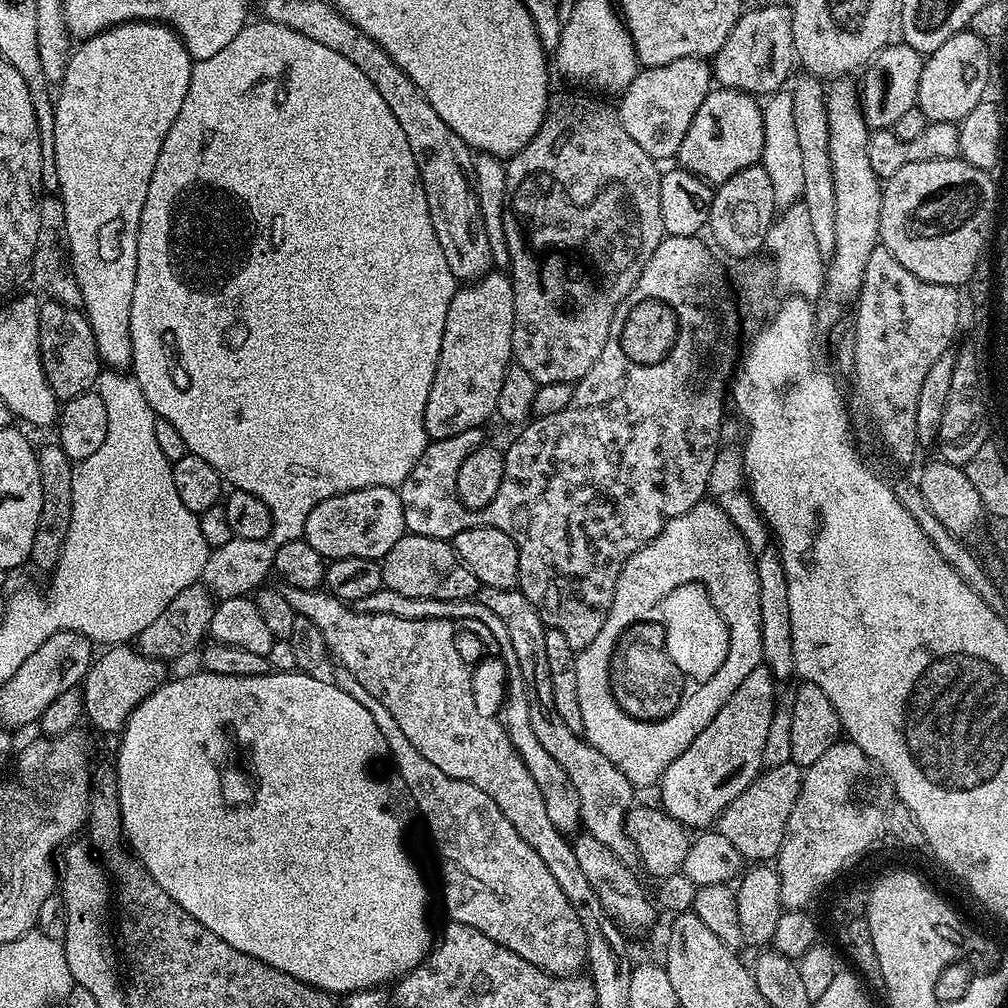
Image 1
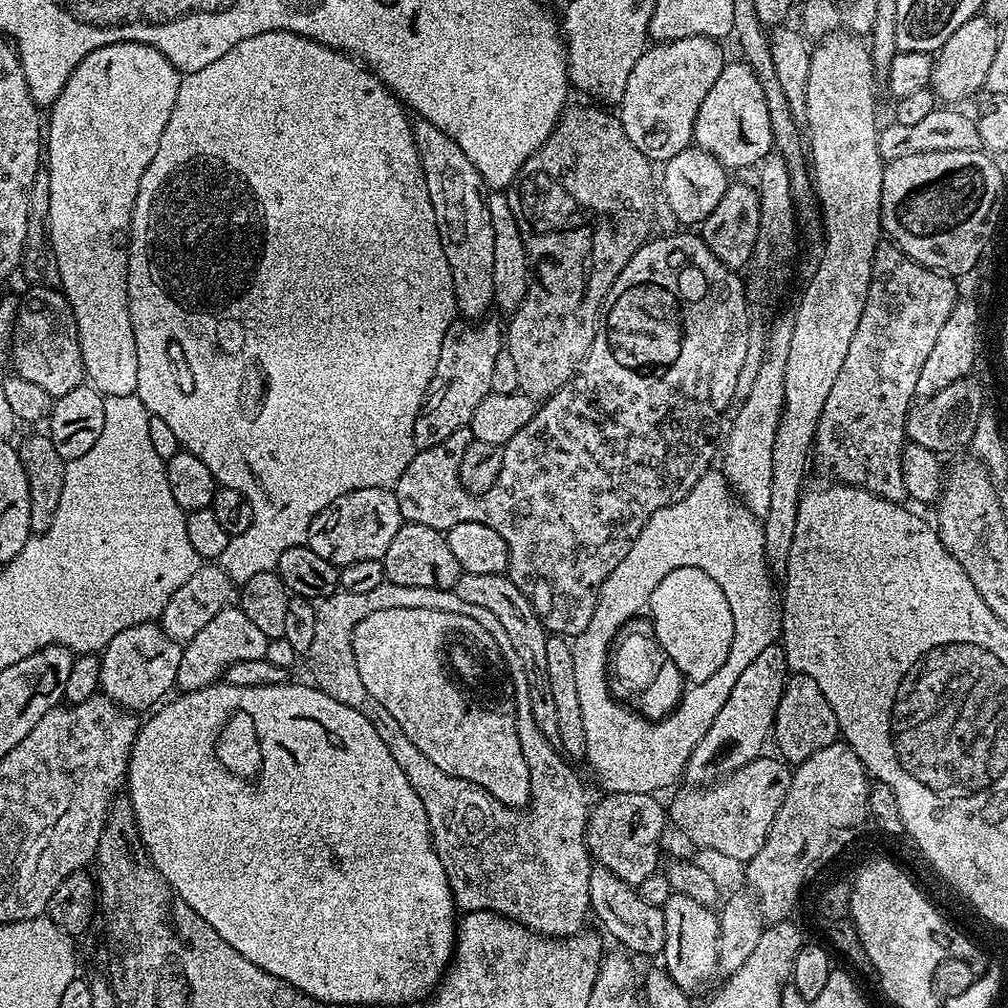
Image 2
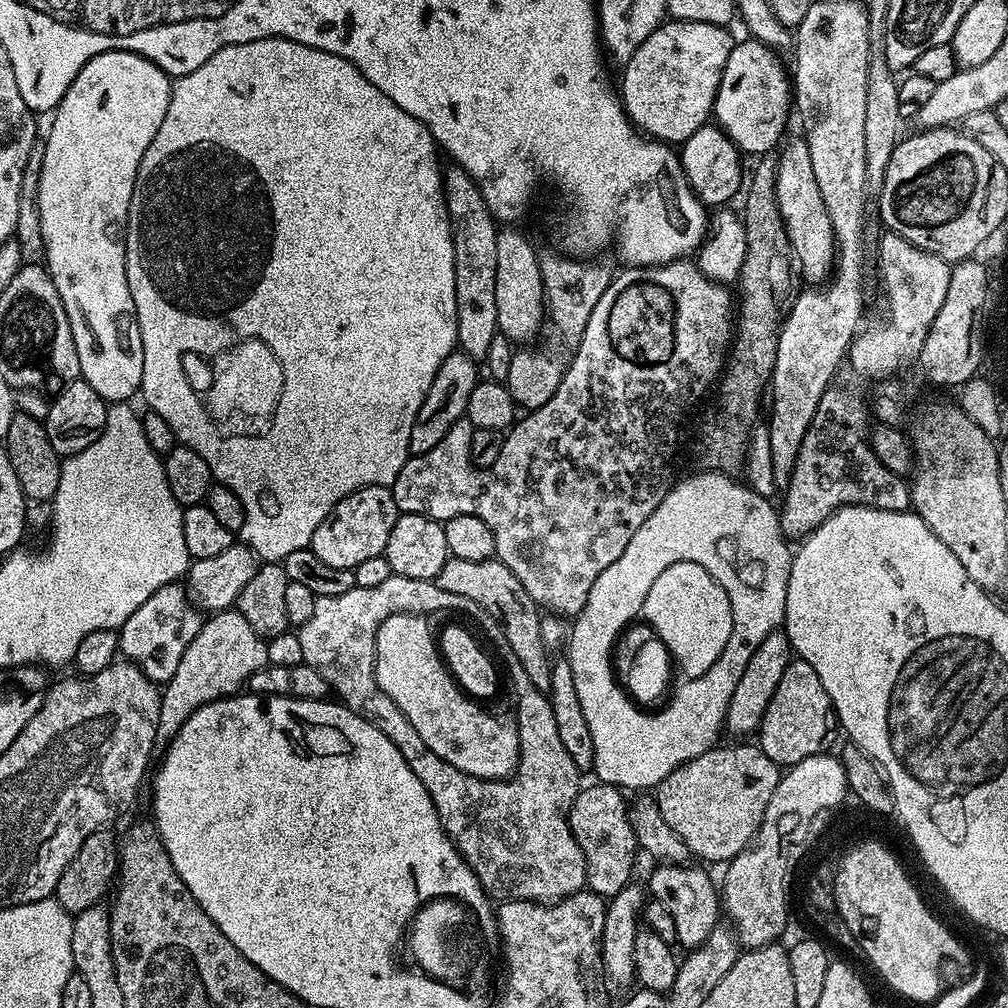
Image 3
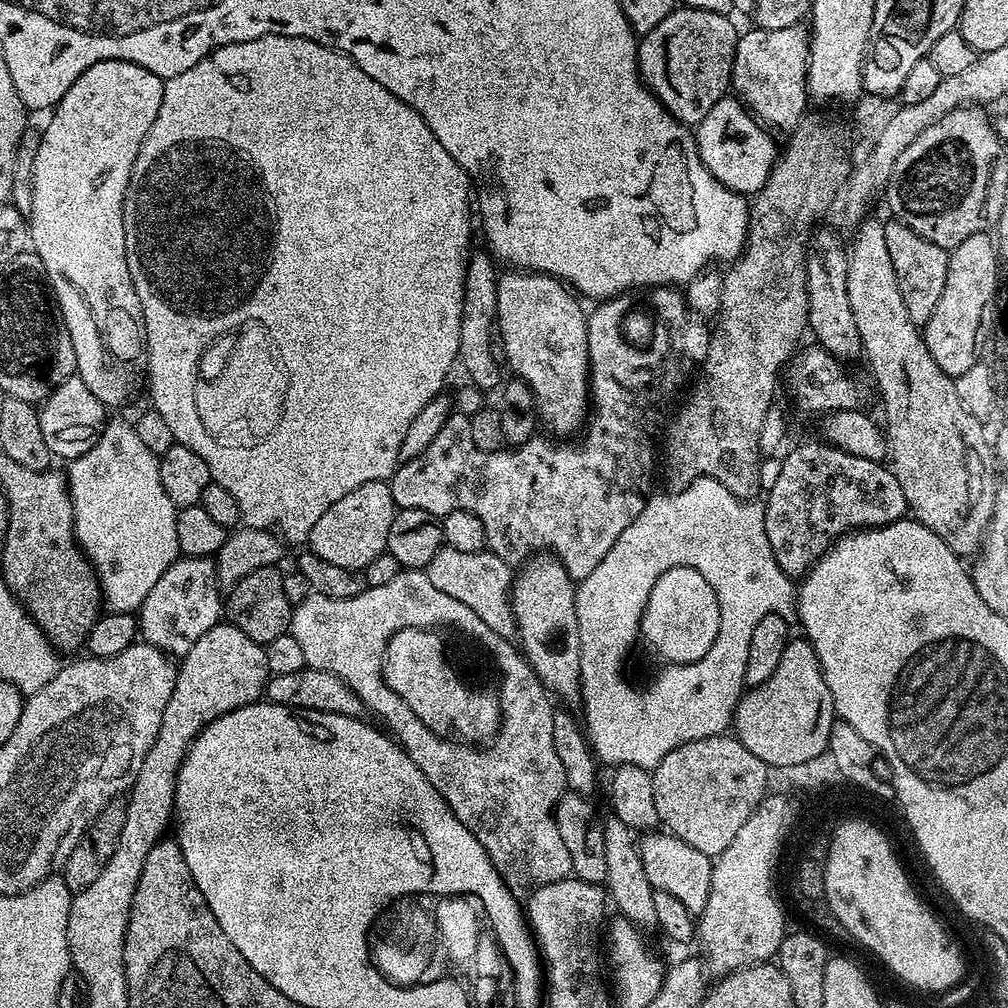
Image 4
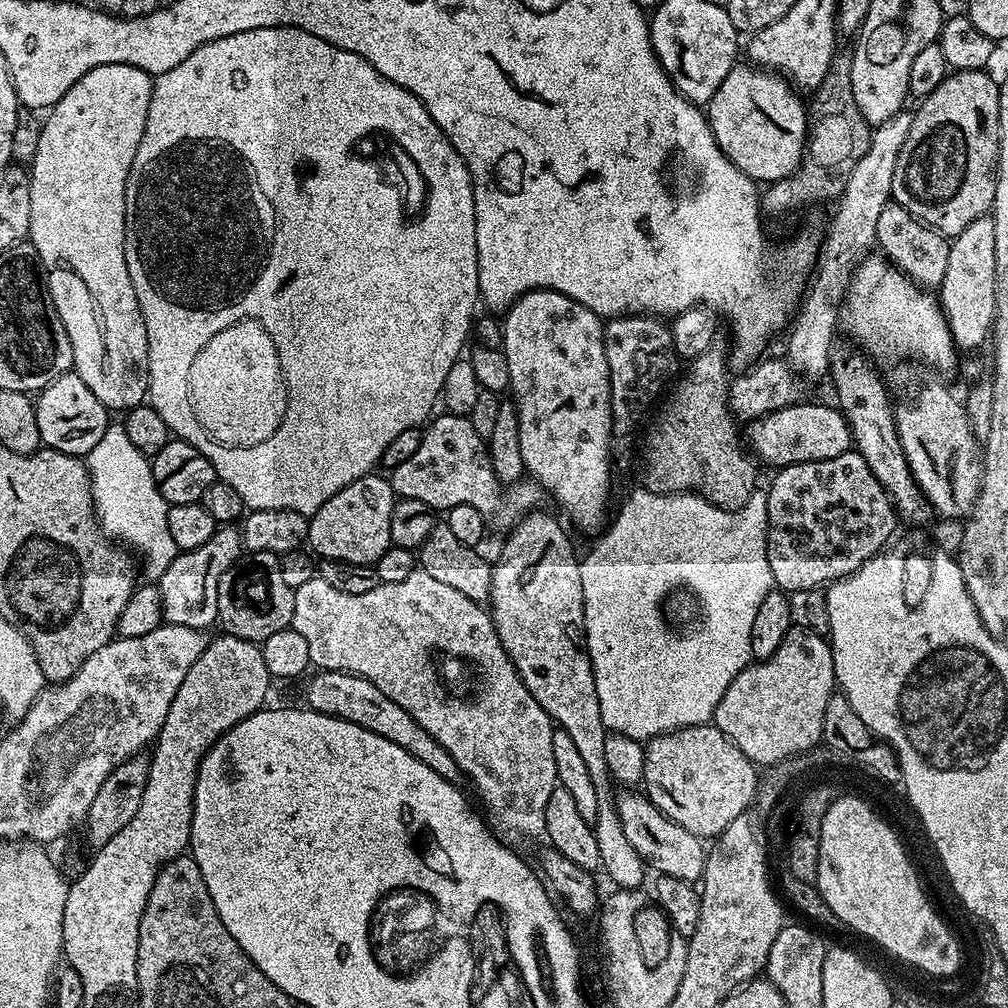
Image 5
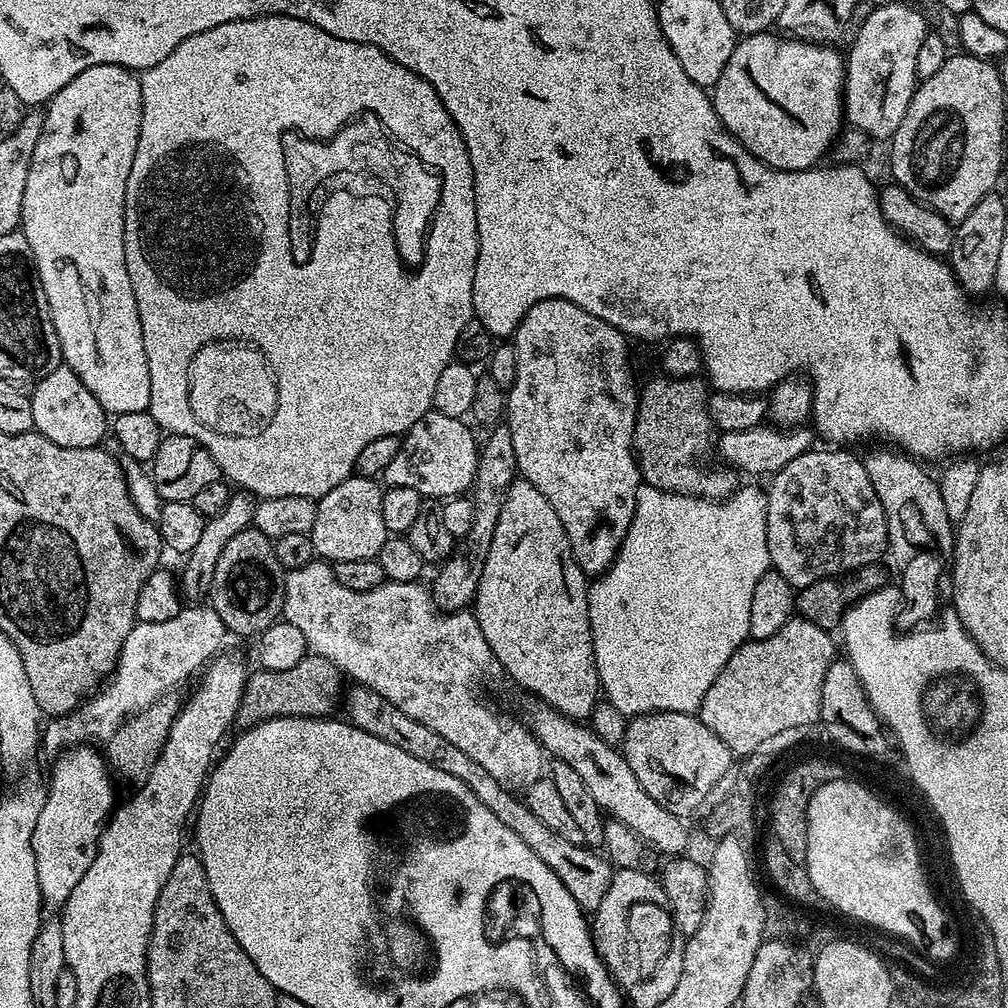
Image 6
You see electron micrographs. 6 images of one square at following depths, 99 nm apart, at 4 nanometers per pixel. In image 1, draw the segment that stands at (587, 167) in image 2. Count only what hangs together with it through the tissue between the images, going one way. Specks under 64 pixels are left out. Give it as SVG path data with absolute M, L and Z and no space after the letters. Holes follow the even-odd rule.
M553 91L548 97L548 112L544 115L542 126L530 142L520 152L514 153L506 164L506 211L504 217L504 233L508 243L508 264L514 290L514 330L512 331L512 355L515 363L536 379L537 385L571 384L582 379L598 362L602 354L602 346L606 346L606 338L610 334L612 319L616 308L630 294L634 282L642 274L646 262L650 262L650 254L658 250L658 246L666 235L662 222L662 198L660 197L660 178L662 175L657 161L626 134L626 126L622 126L622 118L615 107L607 104L604 98L592 94L579 96L576 92Z

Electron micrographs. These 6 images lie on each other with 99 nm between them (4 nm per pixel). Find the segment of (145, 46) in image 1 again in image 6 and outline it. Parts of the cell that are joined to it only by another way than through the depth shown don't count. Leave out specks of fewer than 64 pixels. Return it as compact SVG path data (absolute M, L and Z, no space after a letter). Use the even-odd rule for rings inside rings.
M116 64L90 66L82 70L58 94L54 94L46 105L42 134L38 138L38 146L34 146L34 158L30 162L30 175L26 178L26 194L22 194L22 214L20 228L26 234L26 242L30 242L30 250L34 250L34 262L42 282L42 290L46 294L46 302L50 306L50 314L54 318L54 330L58 330L60 355L63 363L78 378L82 378L82 386L98 398L98 402L109 414L130 414L146 412L150 406L150 366L146 366L146 346L142 342L142 322L138 318L138 306L134 298L134 286L130 286L130 274L126 270L126 250L124 249L124 203L126 202L126 182L130 178L130 166L134 166L134 150L138 150L138 134L142 126L142 90L140 76L135 71L119 68Z

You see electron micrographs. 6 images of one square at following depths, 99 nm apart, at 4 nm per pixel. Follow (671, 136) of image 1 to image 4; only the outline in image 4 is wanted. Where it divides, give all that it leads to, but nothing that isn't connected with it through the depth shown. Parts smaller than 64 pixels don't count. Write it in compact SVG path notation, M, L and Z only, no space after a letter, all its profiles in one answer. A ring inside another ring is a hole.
M677 6L639 41L638 63L641 80L659 100L661 106L682 124L689 126L700 124L702 118L710 114L714 102L725 99L729 91L738 31L736 32L735 26L728 19L729 17L723 12Z

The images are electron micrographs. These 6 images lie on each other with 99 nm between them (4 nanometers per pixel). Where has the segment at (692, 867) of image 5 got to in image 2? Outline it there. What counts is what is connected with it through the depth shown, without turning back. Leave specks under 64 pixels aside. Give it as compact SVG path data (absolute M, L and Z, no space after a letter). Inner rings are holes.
M673 892L667 901L662 904L664 917L666 918L666 946L662 953L663 967L682 986L686 993L695 993L695 988L700 988L712 975L717 975L718 969L718 938L720 937L720 917L709 905L702 902L694 902L694 898L688 898L681 892Z

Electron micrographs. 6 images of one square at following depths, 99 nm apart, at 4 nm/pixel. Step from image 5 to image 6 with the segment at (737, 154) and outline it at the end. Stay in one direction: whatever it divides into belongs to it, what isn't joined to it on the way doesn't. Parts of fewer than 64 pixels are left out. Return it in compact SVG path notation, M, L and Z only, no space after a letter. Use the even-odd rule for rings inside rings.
M771 31L755 32L753 36L745 36L737 39L734 50L730 54L730 62L726 62L726 70L722 70L722 78L711 89L712 105L726 130L742 145L754 158L761 160L766 166L776 168L780 172L797 172L807 168L815 168L821 163L824 155L829 155L830 149L837 143L842 132L842 121L844 114L844 78L846 75L846 60L835 47L826 44L809 44L806 40L795 38L785 38L783 35L775 34Z

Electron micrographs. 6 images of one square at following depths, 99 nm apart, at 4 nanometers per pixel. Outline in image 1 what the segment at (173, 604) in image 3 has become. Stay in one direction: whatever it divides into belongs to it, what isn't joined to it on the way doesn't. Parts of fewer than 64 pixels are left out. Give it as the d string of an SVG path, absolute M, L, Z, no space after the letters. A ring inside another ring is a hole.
M112 646L104 657L93 659L82 681L84 716L100 732L119 734L124 730L128 715L166 679L165 661L143 656L132 646Z

